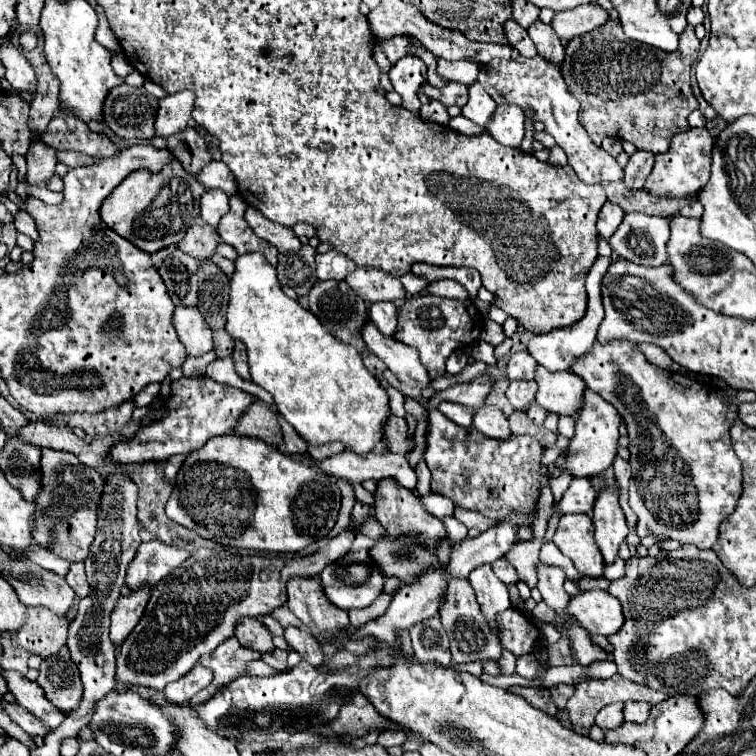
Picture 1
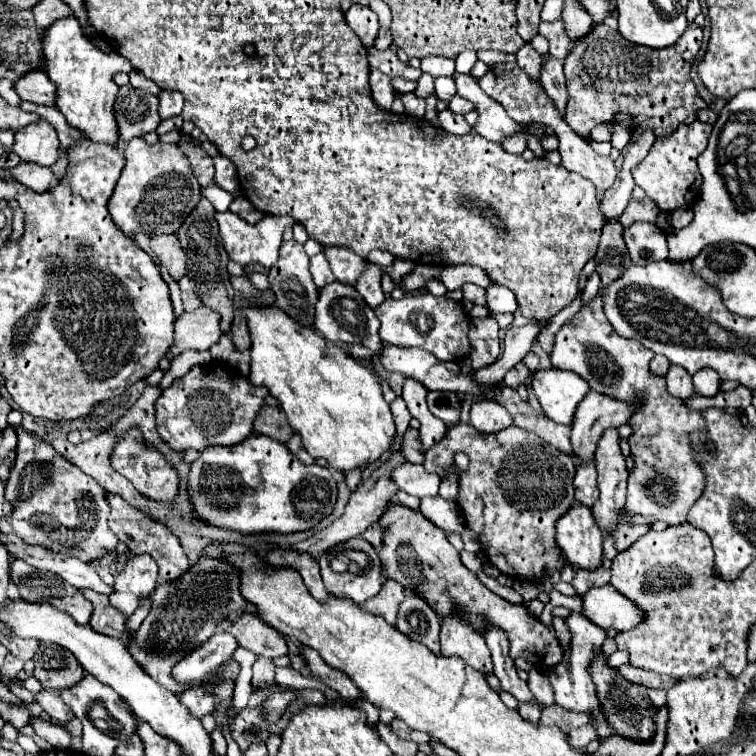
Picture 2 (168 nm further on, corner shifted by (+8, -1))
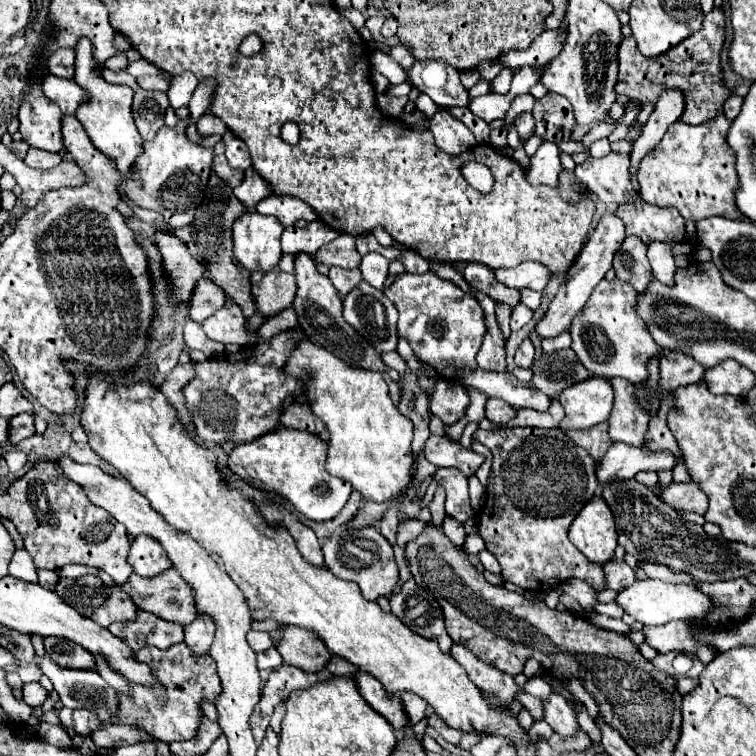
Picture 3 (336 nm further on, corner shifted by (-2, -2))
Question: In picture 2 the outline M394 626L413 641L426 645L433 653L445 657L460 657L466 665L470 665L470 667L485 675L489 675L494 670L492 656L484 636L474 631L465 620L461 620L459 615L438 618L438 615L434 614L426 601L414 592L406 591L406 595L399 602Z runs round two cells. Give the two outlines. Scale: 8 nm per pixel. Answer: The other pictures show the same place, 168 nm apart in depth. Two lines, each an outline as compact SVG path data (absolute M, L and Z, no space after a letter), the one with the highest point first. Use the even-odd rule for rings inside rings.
M406 591L399 602L394 626L403 635L426 645L433 653L440 654L440 618L419 595Z
M459 615L440 618L440 655L460 657L466 665L489 675L494 670L484 636L474 631Z

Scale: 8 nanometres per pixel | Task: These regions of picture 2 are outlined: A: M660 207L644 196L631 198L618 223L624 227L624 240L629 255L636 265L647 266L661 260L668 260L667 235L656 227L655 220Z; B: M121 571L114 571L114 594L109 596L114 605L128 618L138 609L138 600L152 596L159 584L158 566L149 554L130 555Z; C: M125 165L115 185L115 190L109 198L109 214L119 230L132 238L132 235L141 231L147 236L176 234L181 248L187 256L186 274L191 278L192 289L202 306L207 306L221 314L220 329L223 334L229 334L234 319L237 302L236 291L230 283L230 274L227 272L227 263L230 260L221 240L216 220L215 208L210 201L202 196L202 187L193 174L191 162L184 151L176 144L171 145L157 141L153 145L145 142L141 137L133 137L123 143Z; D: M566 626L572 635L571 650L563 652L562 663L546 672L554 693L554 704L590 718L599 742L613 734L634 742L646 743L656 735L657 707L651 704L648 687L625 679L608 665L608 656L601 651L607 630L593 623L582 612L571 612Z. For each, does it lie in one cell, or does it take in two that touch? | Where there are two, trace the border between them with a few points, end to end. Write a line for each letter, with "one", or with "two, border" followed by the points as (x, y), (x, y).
A: two, border (655, 226), (651, 222), (635, 221), (624, 228)
B: one
C: two, border (202, 196), (186, 215), (176, 234)
D: two, border (600, 651), (596, 652), (589, 659), (587, 667), (601, 712), (614, 733)

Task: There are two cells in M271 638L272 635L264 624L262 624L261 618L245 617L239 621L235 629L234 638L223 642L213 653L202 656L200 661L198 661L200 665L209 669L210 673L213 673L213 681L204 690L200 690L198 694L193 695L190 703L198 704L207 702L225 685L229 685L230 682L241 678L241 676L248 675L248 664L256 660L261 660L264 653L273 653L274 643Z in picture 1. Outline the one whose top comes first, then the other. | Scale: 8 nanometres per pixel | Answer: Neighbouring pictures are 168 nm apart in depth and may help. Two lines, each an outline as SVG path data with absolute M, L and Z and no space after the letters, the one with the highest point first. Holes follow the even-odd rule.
M243 618L237 623L235 637L245 649L256 650L261 655L273 653L274 651L272 635L262 624L261 618Z
M236 637L223 642L211 654L204 655L198 663L213 673L213 681L198 694L193 695L191 704L207 702L225 685L248 675L247 665L261 660L262 655L256 650L245 649Z

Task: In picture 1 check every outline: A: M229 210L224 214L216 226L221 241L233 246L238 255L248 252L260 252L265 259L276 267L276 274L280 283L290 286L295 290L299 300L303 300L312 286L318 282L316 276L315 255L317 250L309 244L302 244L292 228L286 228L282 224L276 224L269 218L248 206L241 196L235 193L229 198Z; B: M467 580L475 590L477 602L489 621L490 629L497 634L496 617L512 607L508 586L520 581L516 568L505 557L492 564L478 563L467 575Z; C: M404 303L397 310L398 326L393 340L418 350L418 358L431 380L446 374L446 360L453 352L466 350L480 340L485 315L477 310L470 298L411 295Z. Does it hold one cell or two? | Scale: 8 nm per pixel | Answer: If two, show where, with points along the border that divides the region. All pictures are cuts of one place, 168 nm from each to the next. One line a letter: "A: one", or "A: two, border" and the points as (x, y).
A: two, border (248, 206), (243, 213), (243, 218), (258, 236), (276, 247), (276, 266)
B: two, border (491, 564), (493, 572), (507, 586)
C: one

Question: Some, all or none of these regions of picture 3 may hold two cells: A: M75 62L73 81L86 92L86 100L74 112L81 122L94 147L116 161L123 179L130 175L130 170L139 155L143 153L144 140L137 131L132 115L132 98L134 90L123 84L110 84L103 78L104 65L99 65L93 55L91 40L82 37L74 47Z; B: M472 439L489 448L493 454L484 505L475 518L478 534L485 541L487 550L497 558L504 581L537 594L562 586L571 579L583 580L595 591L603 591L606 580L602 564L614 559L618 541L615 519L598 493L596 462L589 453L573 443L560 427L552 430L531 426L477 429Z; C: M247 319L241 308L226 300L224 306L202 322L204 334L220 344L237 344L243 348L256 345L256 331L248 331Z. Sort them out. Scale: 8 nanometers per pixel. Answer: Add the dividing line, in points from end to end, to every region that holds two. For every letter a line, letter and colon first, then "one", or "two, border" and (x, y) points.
A: one
B: two, border (597, 492), (572, 520), (567, 536), (589, 560), (601, 565)
C: one

